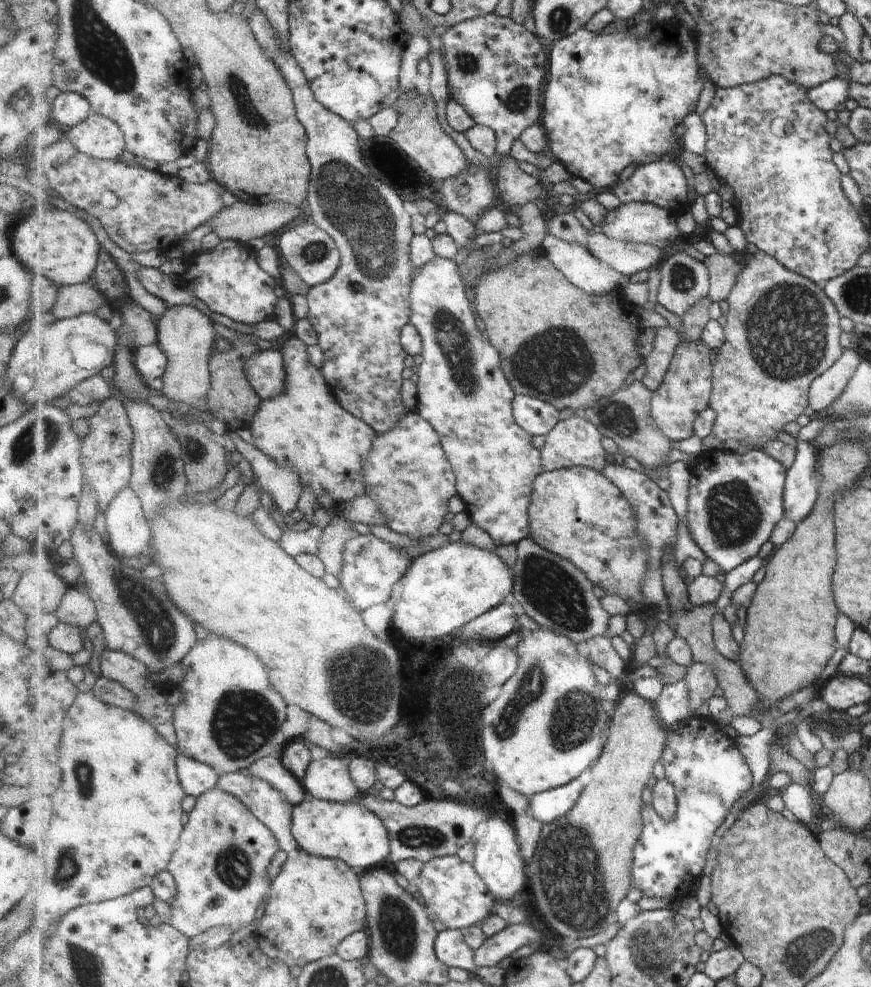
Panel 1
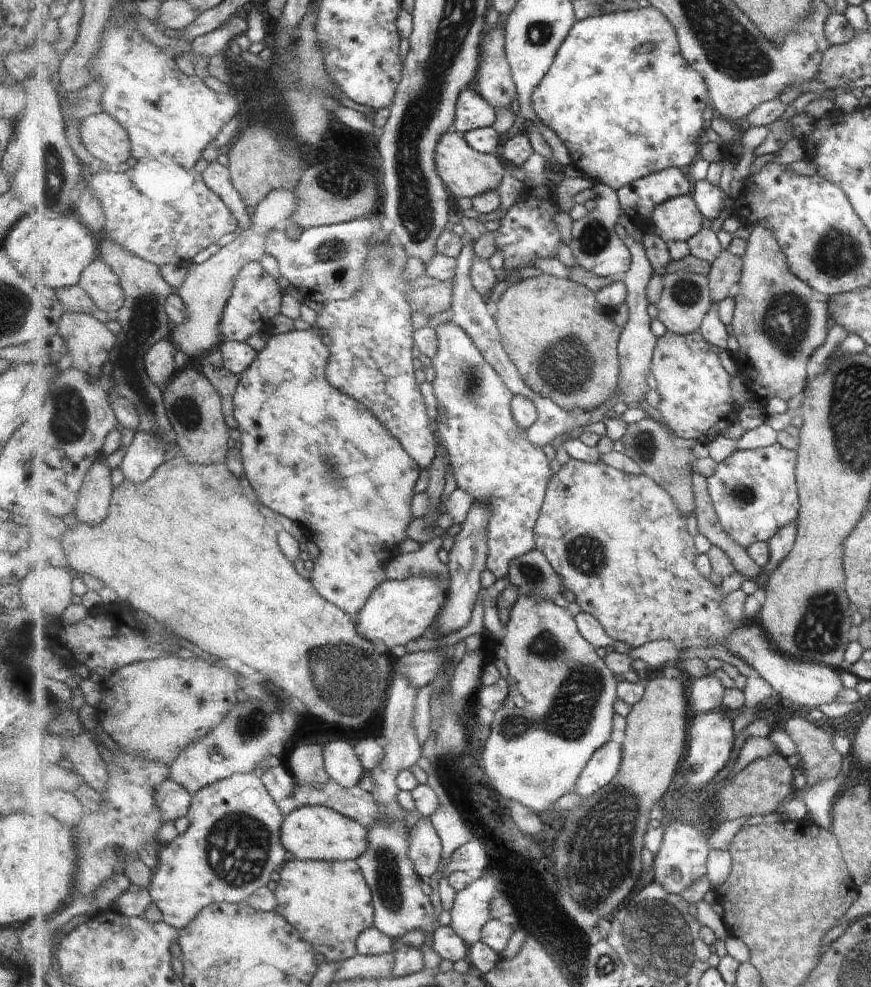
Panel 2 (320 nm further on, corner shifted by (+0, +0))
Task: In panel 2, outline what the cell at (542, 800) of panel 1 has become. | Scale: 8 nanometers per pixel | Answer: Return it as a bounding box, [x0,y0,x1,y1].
[573,741,624,799]

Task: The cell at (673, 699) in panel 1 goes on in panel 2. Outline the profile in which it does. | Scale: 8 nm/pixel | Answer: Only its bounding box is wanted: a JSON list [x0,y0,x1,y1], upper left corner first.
[688,675,727,714]

